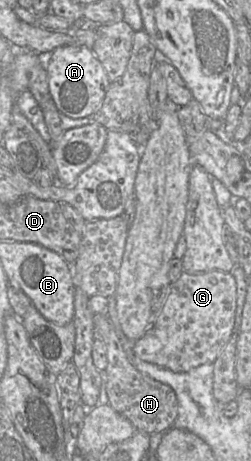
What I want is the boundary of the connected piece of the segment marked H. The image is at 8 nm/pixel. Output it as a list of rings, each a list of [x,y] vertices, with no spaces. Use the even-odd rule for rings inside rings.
[[[95,315],[96,335],[107,347],[107,367],[102,372],[106,377],[108,404],[127,418],[137,431],[146,434],[164,433],[173,426],[178,415],[178,401],[174,390],[138,371],[129,361],[123,345],[106,315]]]

